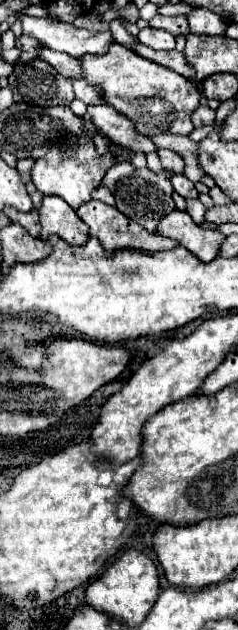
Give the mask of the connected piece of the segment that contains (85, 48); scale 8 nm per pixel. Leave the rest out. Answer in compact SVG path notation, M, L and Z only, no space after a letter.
M20 16L24 34L30 34L44 42L48 48L66 52L74 58L82 58L84 54L106 54L108 46L114 42L112 32L96 32L86 28L76 28L72 24L54 22L50 18L32 18Z

